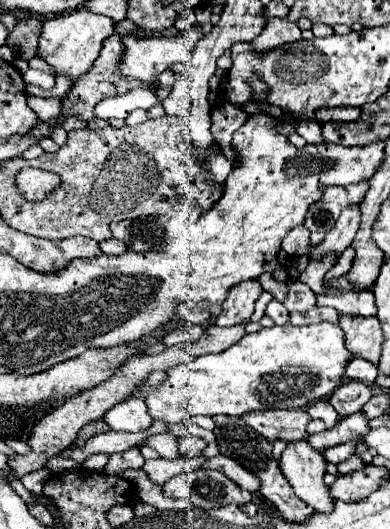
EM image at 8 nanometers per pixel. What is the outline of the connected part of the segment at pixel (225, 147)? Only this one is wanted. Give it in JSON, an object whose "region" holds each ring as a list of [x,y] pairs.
{"region":[[[222,104],[212,108],[212,136],[220,142],[220,150],[230,162],[236,162],[236,152],[232,148],[232,134],[246,122],[248,114],[238,104]]]}

